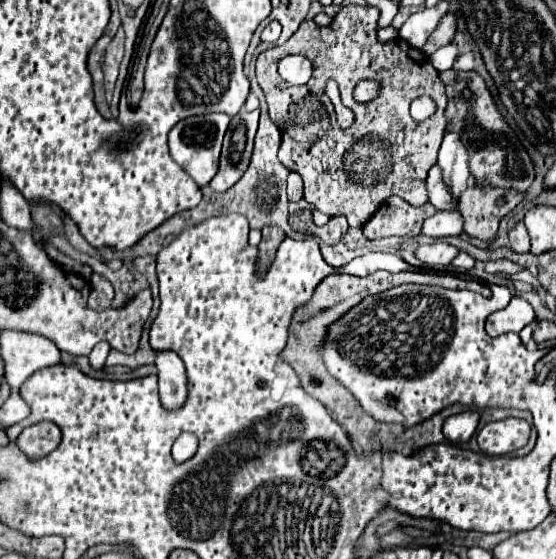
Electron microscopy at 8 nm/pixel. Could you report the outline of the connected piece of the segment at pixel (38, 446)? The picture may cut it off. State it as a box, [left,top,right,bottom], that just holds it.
[17,421,61,457]

